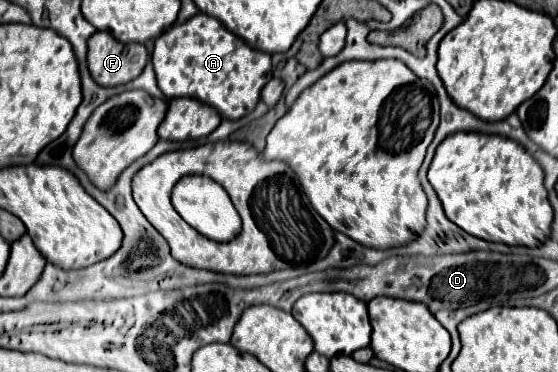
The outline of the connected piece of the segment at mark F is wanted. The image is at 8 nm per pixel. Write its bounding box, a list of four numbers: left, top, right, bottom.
[88,31,148,87]

